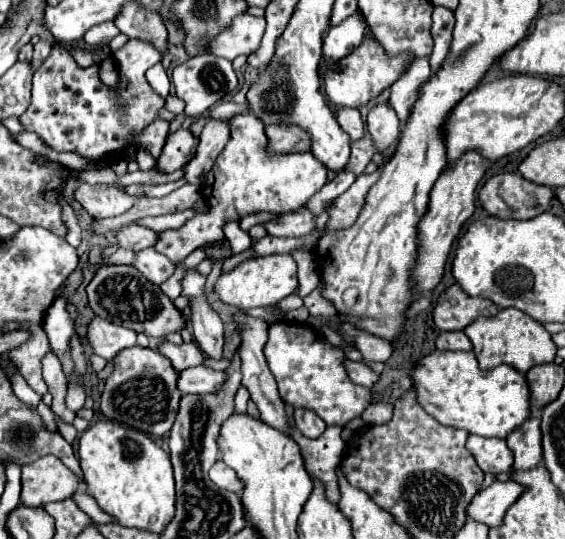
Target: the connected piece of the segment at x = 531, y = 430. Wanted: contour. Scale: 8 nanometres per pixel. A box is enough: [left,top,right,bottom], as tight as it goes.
[507,415,543,469]

